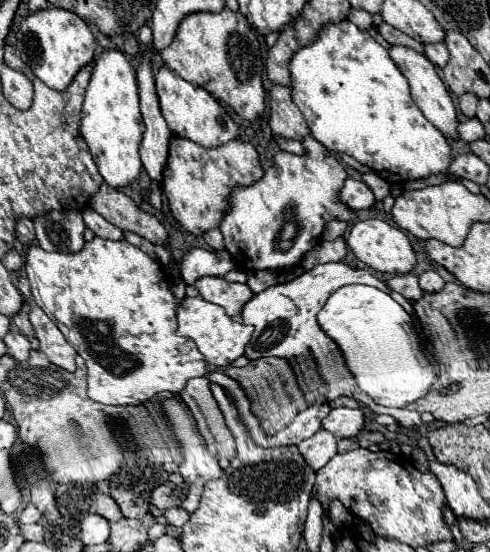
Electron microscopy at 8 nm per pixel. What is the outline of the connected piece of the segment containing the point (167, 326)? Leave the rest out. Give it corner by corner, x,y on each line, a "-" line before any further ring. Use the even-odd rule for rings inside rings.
96,236
94,240
86,242
80,252
66,252
66,254
64,252
46,252
38,244
32,244
28,248
28,252
26,252
26,276
30,280
30,288
32,288
36,304
44,312
50,312
54,316
54,320
58,322
58,326
62,326
64,336
72,342
72,346
76,348
76,352
86,360
86,366
88,366
88,396
94,402
138,406
138,404
144,404
146,400
150,400
154,394
164,392
164,390
172,392
172,394
180,394
190,378
206,374
206,360
200,354
200,350
194,346
194,340
182,338
182,336
178,336
174,332
176,330
176,306
178,306
178,298
170,290
170,282
164,280
164,278
168,278
168,274
164,272
164,268
162,268
162,264
158,260
150,258
146,252
142,252
140,248
128,244
126,240
104,240
104,238

